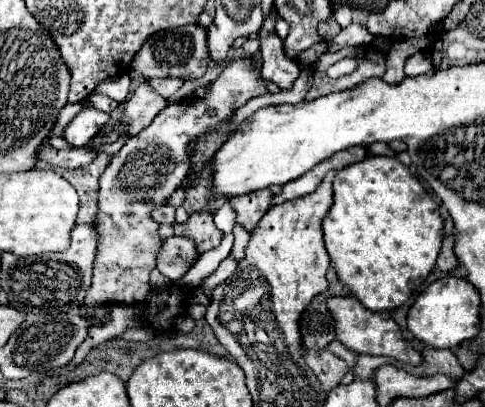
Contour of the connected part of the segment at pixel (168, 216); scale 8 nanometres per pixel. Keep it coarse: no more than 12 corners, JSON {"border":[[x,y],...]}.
{"border":[[163,205],[153,211],[157,223],[175,223],[175,207]]}

